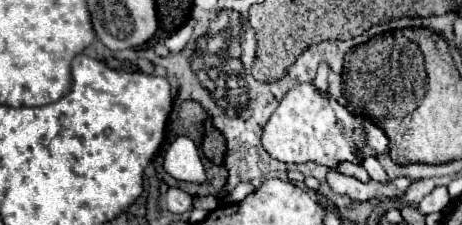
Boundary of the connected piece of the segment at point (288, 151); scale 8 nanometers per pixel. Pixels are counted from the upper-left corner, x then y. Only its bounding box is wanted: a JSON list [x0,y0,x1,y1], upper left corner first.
[262,82,390,168]

